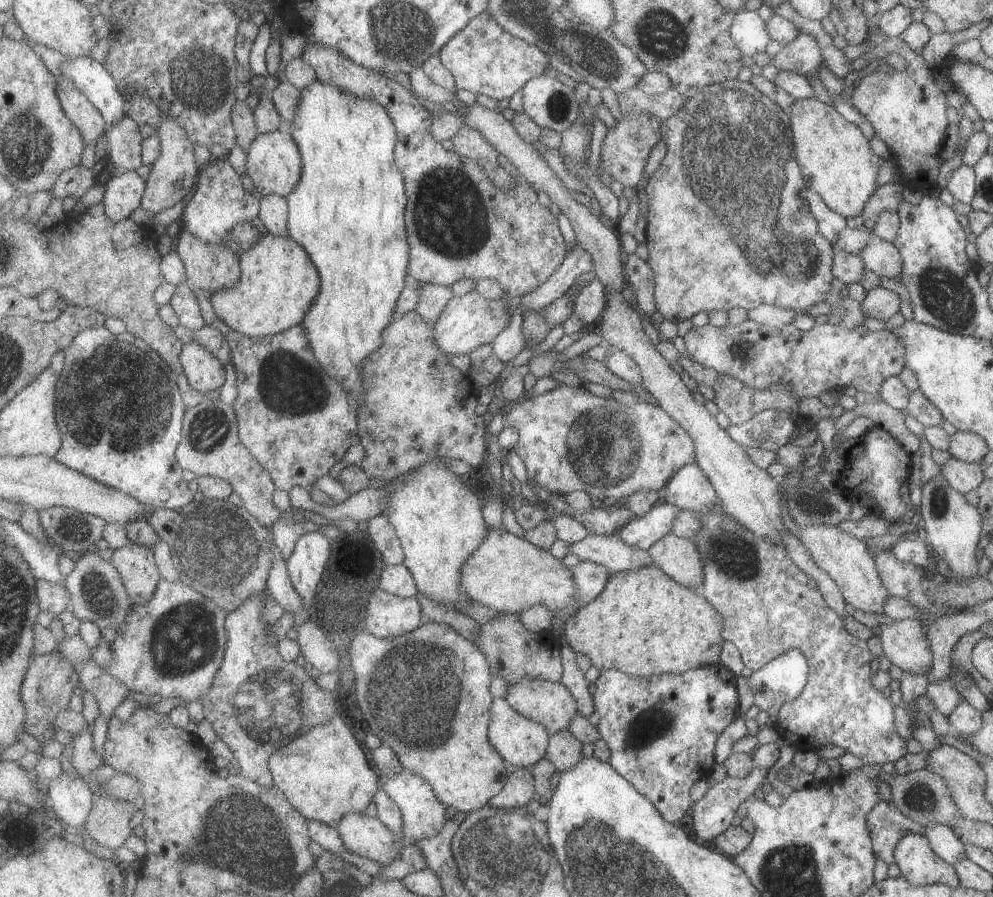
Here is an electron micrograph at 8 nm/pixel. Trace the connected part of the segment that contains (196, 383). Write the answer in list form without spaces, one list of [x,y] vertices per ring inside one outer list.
[[[194,340],[181,354],[191,386],[201,393],[214,392],[226,382],[226,366],[213,352]]]

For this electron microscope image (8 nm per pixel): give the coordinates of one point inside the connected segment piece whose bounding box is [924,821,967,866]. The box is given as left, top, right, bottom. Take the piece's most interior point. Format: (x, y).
(944, 841)

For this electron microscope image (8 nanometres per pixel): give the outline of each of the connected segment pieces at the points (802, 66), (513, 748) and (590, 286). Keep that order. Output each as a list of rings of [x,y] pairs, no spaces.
[[[800,33],[796,40],[785,44],[784,49],[773,56],[772,65],[780,71],[790,71],[801,75],[816,73],[822,64],[821,48],[815,36]]]
[[[498,698],[493,702],[493,723],[490,729],[493,745],[505,756],[510,763],[521,768],[533,770],[541,760],[549,758],[551,730],[541,722],[518,712],[508,699]]]
[[[595,278],[580,290],[576,298],[575,312],[586,327],[593,329],[597,327],[607,306],[608,292],[605,284]]]

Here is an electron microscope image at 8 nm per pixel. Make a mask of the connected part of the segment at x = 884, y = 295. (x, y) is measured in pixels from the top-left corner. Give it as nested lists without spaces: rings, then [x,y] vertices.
[[[880,286],[867,292],[865,301],[860,306],[866,317],[887,321],[900,312],[900,304],[898,293]]]

